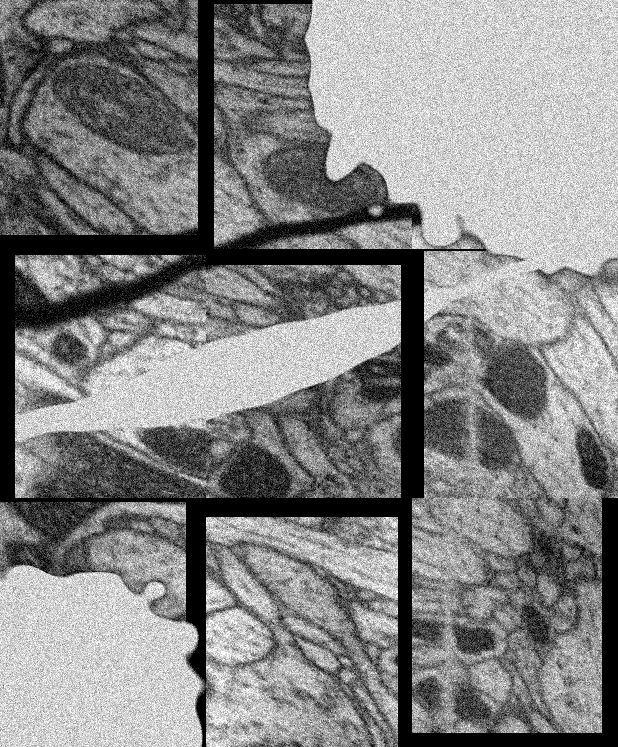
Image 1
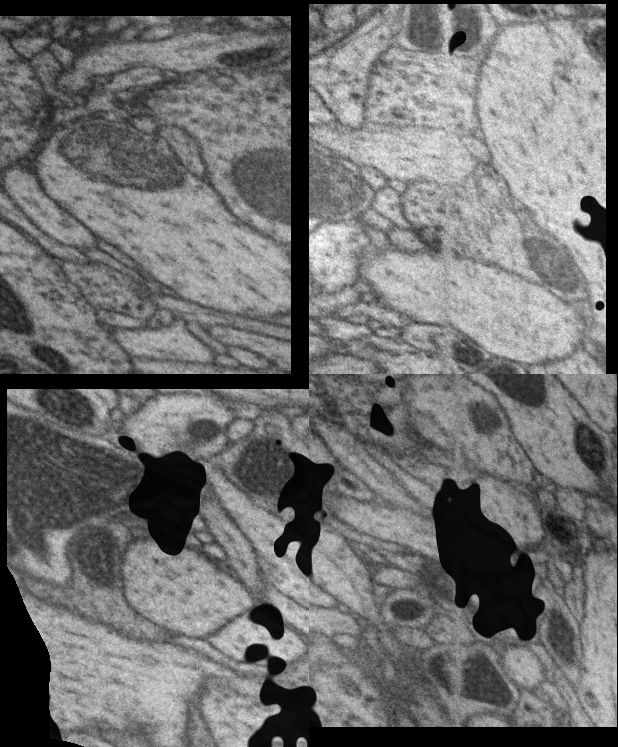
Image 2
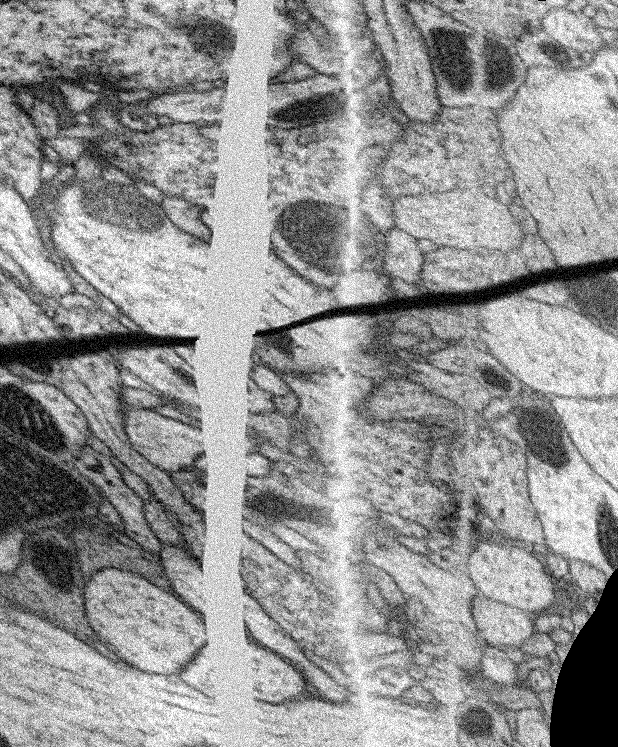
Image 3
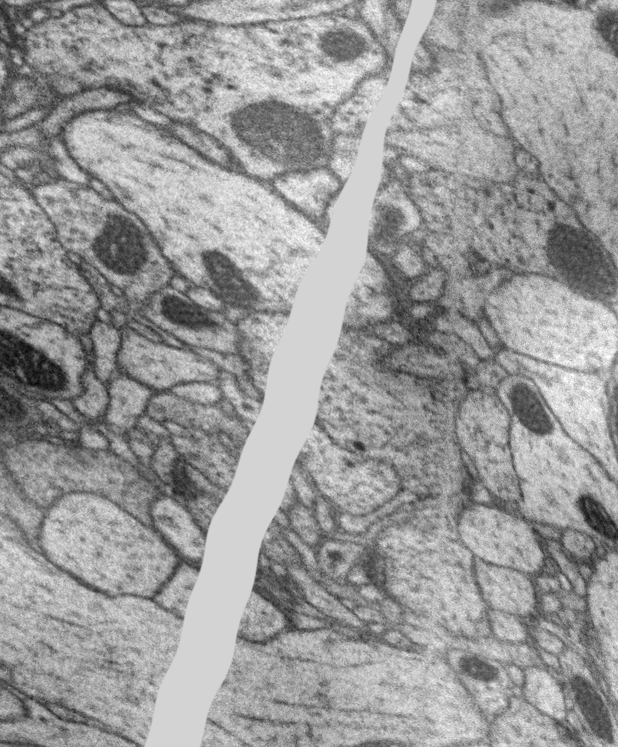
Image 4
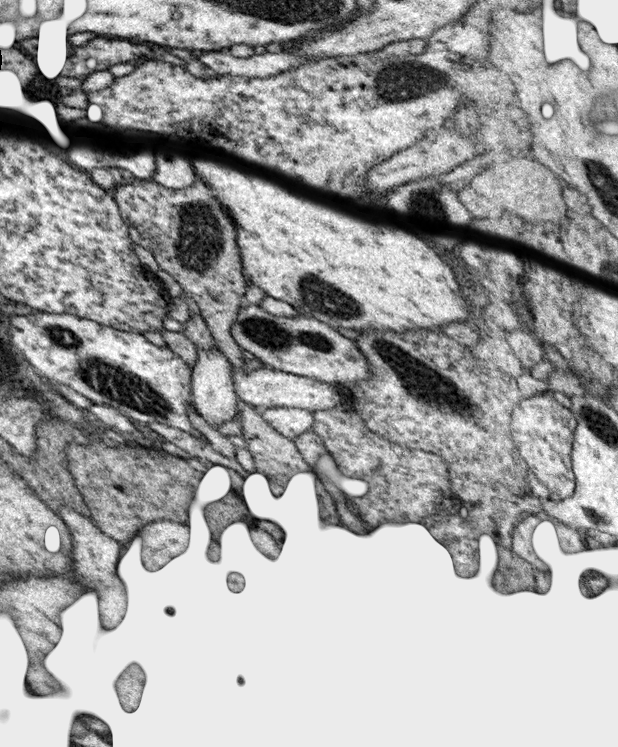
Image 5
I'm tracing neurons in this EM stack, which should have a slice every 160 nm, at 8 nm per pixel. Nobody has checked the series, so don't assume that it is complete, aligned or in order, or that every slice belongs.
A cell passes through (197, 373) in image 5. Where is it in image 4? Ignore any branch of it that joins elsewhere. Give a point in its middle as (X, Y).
(129, 399)

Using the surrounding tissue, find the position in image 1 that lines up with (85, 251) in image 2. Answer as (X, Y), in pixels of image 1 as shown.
(93, 220)

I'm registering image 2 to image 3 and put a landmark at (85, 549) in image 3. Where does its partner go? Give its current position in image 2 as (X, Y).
(123, 529)

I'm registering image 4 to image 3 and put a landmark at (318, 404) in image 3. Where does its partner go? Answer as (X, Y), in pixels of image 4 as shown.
(255, 324)

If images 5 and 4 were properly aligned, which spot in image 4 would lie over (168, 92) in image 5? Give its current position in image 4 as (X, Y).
(98, 38)

